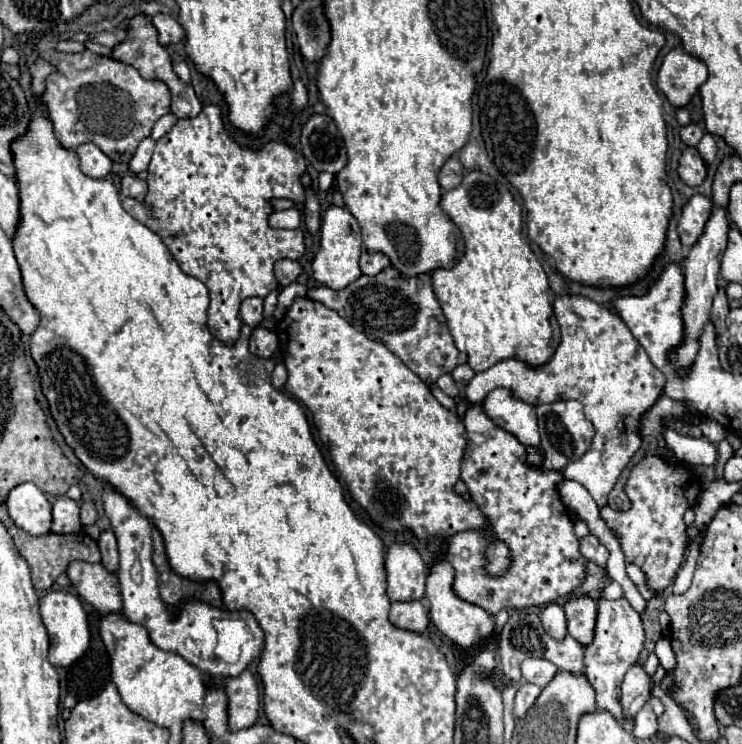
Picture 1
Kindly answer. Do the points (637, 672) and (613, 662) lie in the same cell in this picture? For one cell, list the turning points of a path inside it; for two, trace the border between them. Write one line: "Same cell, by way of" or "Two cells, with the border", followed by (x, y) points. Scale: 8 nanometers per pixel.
Two cells, with the border (633, 720), (624, 717), (622, 706), (620, 705), (620, 693), (624, 675), (630, 667), (637, 664)

